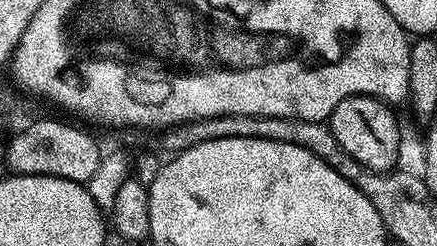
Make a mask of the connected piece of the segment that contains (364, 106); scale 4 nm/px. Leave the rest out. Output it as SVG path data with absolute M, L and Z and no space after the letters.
M363 94L348 96L336 104L331 112L328 125L330 130L340 140L340 148L348 152L364 168L389 172L399 165L398 153L402 150L402 134L398 131L398 118L393 114L387 103L378 98L369 98Z

